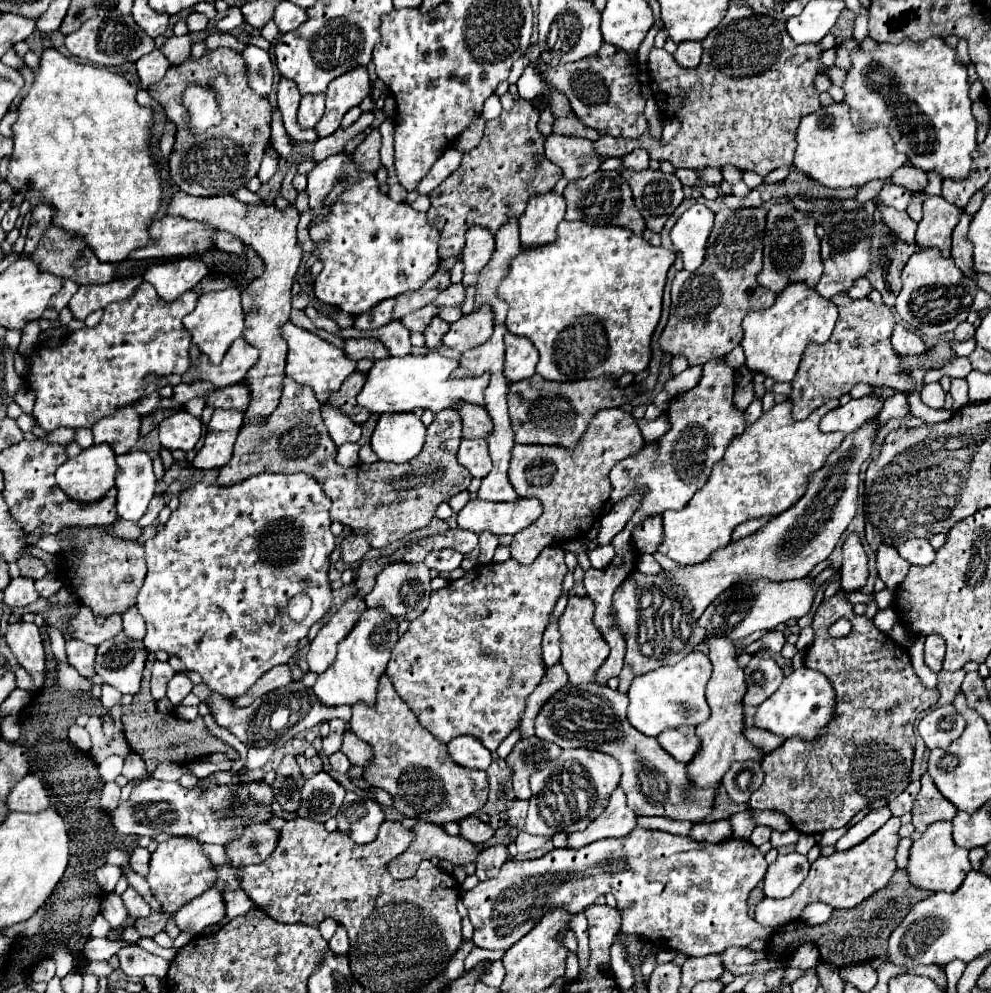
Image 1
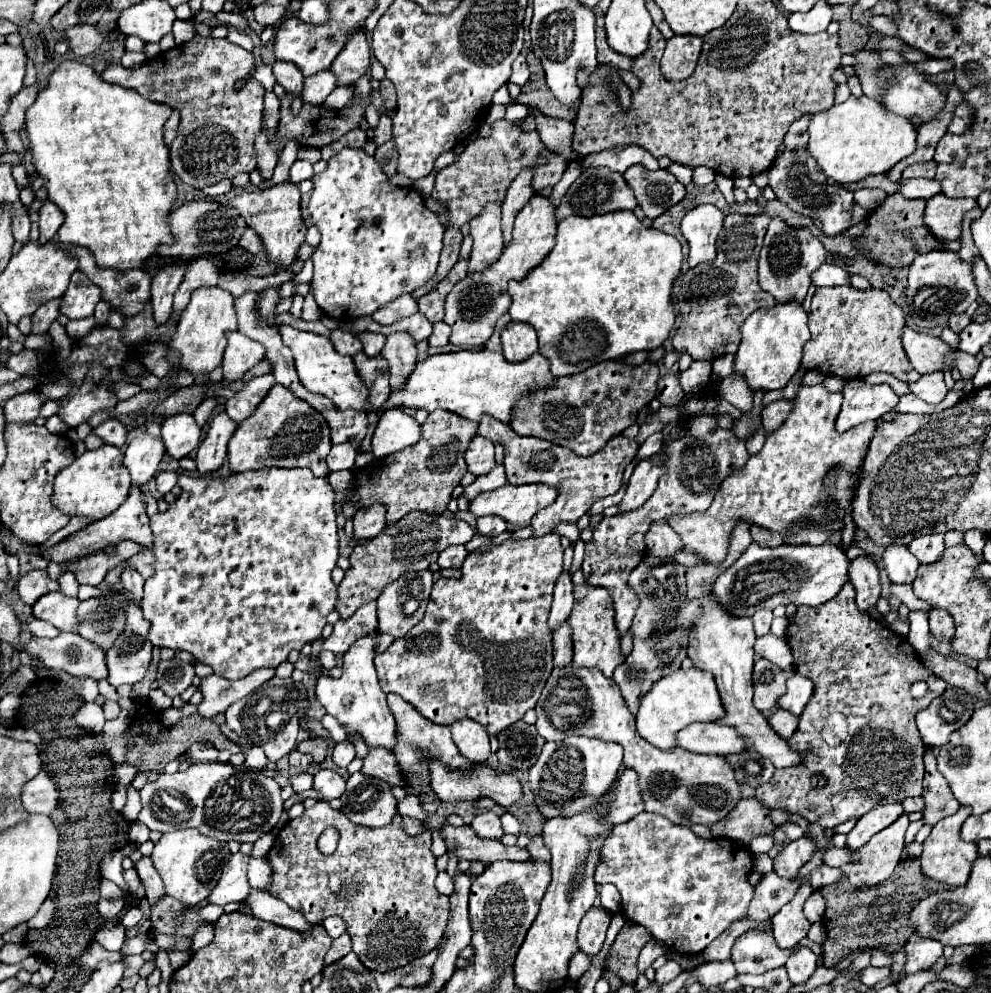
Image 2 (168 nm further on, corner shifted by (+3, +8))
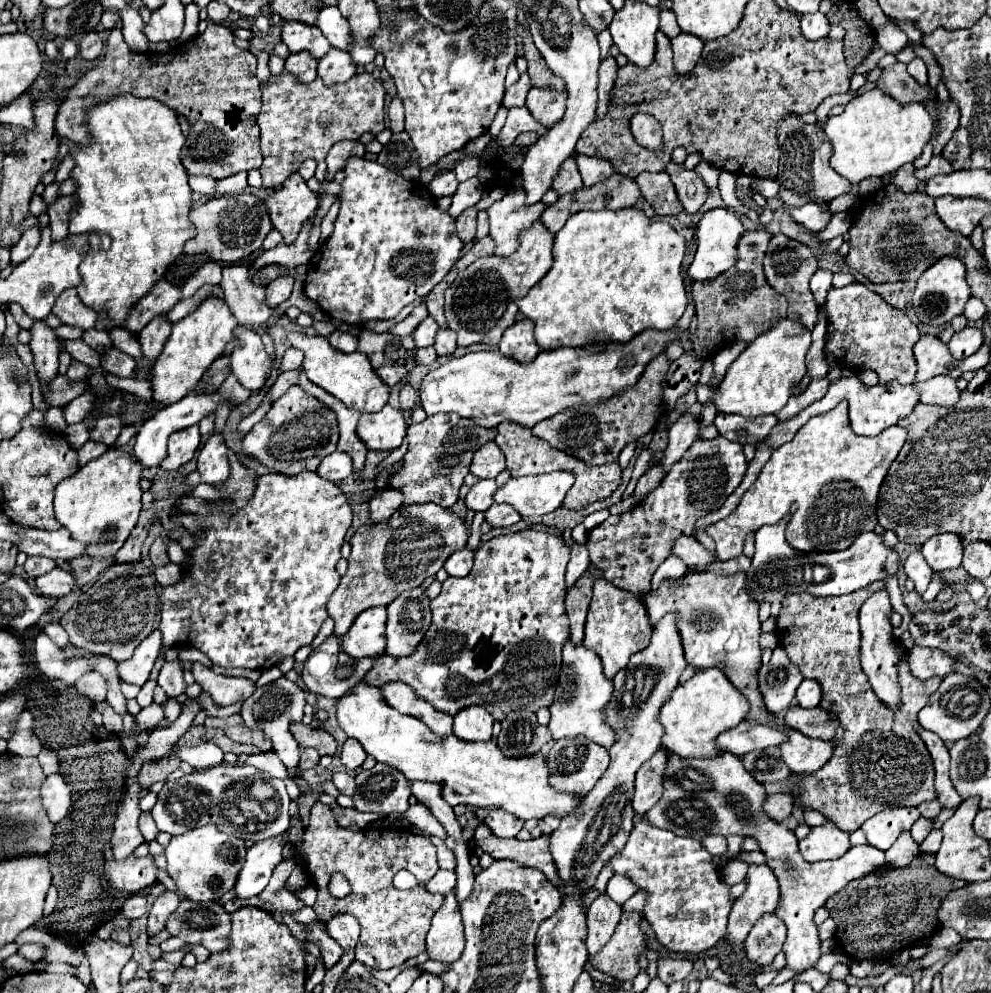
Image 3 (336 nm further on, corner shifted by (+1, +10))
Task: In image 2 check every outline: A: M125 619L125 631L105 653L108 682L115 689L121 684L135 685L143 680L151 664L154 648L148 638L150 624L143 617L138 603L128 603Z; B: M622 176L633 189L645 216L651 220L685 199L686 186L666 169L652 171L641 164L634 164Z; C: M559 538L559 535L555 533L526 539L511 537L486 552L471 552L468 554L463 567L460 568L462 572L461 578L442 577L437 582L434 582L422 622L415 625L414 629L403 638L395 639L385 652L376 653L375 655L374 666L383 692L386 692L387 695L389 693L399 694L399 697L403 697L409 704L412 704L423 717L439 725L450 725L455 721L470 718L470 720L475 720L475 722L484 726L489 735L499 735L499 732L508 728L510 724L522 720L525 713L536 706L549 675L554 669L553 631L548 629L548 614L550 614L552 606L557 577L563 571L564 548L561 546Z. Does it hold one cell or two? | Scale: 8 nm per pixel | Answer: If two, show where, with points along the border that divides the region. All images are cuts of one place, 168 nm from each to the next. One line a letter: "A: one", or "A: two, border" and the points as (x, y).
A: one
B: one
C: one

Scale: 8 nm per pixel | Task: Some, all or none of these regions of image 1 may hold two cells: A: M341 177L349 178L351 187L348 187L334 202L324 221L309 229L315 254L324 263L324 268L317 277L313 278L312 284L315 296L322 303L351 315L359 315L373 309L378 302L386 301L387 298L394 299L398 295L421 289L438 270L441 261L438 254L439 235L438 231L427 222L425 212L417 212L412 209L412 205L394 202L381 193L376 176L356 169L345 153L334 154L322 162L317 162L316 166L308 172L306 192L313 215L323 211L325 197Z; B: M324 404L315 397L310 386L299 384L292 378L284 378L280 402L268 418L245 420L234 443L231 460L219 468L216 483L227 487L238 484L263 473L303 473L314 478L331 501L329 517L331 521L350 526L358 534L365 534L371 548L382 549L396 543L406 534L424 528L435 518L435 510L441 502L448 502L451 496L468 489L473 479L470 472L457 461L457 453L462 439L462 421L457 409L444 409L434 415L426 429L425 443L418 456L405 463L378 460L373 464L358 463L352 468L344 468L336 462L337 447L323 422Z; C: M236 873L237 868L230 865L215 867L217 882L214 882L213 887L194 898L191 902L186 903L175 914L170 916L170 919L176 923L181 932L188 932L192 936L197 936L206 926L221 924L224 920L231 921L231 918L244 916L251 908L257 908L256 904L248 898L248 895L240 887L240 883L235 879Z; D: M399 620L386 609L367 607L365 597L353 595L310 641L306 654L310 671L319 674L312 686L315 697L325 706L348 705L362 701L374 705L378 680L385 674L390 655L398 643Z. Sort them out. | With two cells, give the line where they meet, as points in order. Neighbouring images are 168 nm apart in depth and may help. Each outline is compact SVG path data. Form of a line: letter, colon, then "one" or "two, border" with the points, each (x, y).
A: one
B: one
C: two, border (212, 888), (215, 887), (223, 899), (225, 919)
D: two, border (367, 607), (337, 644), (333, 659), (319, 674)

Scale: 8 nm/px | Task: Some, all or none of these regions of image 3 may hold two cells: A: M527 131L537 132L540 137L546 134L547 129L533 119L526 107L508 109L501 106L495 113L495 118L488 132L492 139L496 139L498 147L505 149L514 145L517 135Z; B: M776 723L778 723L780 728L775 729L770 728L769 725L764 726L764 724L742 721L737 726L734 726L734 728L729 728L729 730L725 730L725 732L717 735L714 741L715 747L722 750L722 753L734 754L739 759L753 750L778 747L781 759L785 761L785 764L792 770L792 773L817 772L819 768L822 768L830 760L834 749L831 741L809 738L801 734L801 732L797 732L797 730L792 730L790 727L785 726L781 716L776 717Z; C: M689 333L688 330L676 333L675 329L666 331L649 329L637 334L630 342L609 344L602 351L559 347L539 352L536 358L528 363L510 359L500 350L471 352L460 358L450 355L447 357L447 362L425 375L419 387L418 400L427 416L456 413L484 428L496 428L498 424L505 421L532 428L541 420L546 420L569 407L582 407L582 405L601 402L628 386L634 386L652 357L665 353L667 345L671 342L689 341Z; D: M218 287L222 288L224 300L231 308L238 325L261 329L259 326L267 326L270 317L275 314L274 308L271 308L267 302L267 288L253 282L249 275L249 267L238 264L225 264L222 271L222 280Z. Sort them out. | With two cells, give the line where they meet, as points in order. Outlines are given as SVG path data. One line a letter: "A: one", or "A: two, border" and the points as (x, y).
A: two, border (508, 109), (505, 121), (496, 139)
B: two, border (784, 726), (780, 728), (786, 739), (778, 747)
C: one
D: one

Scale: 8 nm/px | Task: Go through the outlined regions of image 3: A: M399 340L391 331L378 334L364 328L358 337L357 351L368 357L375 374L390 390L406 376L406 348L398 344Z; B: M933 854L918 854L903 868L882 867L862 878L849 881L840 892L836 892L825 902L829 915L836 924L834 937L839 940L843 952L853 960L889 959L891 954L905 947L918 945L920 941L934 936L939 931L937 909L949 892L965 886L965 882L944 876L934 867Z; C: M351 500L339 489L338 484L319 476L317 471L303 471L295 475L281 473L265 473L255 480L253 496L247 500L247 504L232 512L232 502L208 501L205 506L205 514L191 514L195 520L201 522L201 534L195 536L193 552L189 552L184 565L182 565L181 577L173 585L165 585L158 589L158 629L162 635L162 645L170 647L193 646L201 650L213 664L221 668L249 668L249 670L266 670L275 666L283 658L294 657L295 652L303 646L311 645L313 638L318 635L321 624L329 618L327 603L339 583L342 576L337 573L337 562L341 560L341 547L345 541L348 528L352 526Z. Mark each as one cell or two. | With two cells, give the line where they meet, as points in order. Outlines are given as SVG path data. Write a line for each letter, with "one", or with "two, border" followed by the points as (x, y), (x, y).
A: one
B: one
C: one

